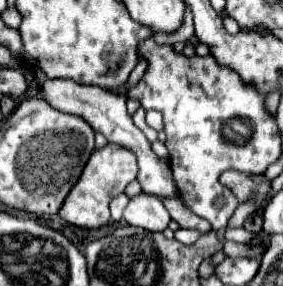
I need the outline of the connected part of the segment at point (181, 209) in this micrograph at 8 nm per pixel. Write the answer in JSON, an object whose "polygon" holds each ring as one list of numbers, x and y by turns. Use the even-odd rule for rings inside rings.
{"polygon":[[164,199,164,207,168,209,170,217,182,227,182,229,198,229,200,233,208,233,210,225,202,217,194,215,180,199]]}

